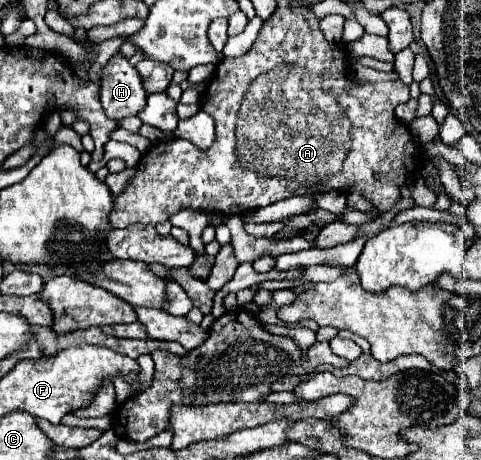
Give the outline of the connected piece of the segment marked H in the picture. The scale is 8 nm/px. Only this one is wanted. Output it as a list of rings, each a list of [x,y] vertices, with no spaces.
[[[114,55],[104,65],[100,81],[100,103],[104,113],[114,121],[138,115],[144,109],[146,93],[142,89],[142,79],[126,57]]]

